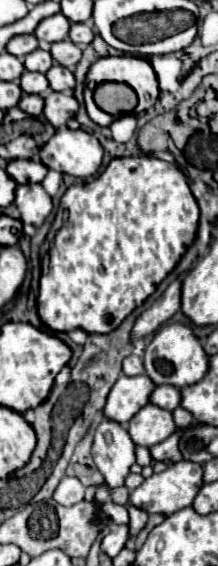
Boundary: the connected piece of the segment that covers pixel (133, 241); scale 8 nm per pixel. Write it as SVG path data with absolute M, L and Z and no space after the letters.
M121 157L121 159L113 159L105 171L89 181L89 183L81 183L81 185L71 185L63 199L61 199L61 211L57 213L43 245L41 245L41 281L39 281L39 299L37 299L37 313L39 319L53 331L73 331L73 329L83 329L87 333L111 333L113 329L117 329L121 325L121 321L135 311L137 307L143 305L143 301L157 289L157 285L167 277L167 273L177 265L177 261L183 257L185 249L193 243L195 233L197 233L197 223L199 223L199 207L195 197L191 195L191 189L187 185L185 175L171 163L157 159L157 157Z

